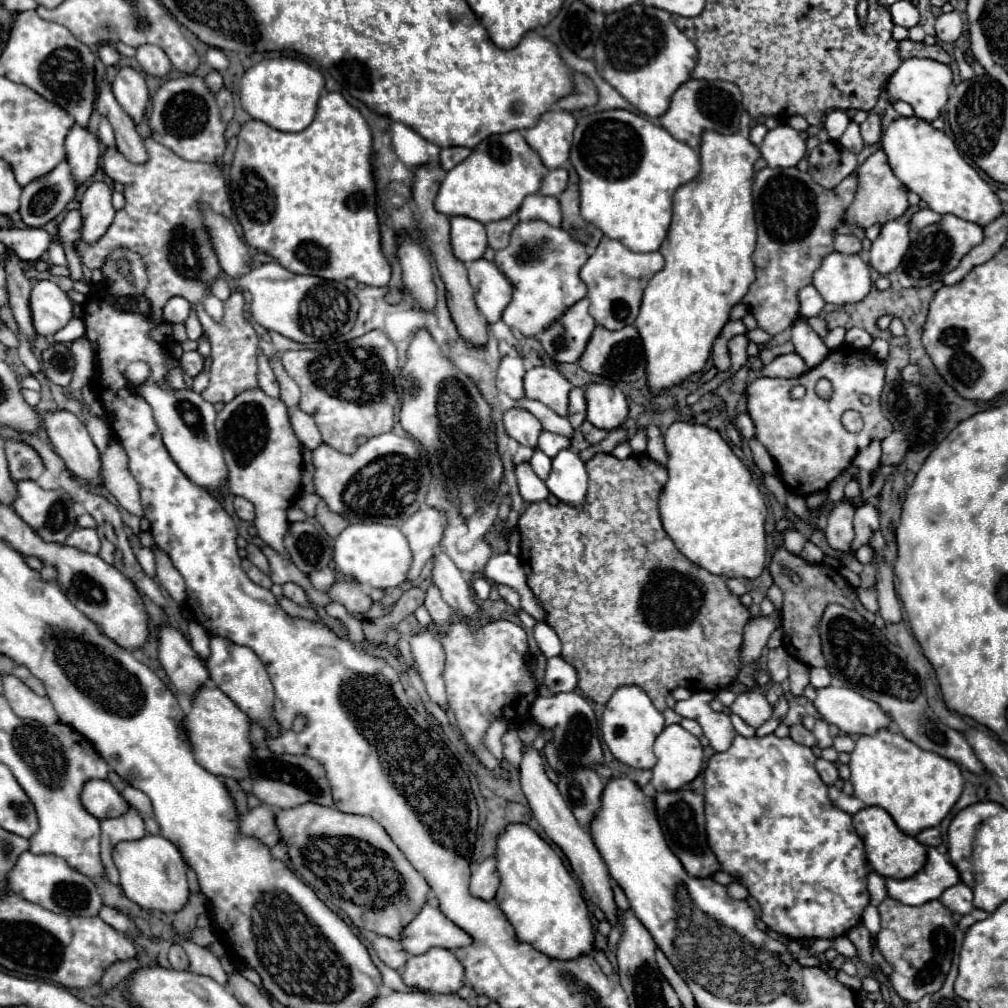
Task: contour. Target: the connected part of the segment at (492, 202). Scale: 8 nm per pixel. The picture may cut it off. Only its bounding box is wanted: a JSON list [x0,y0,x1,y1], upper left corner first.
[435,131,547,223]

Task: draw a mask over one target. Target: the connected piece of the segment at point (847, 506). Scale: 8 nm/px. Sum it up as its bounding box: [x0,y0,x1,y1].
[827,503,853,551]

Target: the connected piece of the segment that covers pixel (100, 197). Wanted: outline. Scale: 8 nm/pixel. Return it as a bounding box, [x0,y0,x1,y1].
[79,181,115,243]

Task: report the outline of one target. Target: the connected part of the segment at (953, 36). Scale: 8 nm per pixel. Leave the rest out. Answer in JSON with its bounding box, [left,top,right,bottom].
[935,11,963,43]

